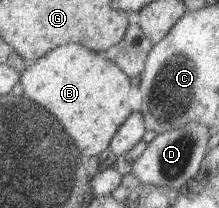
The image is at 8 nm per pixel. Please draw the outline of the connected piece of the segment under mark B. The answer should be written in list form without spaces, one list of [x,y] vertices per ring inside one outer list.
[[[71,43],[53,49],[51,53],[47,53],[47,57],[40,57],[35,63],[29,62],[27,69],[22,71],[20,83],[23,95],[51,109],[51,113],[59,117],[59,121],[81,148],[82,154],[87,157],[103,157],[109,151],[122,123],[134,112],[131,107],[131,95],[135,88],[131,86],[131,76],[127,75],[117,63],[107,59],[103,53],[89,51],[83,45]]]

